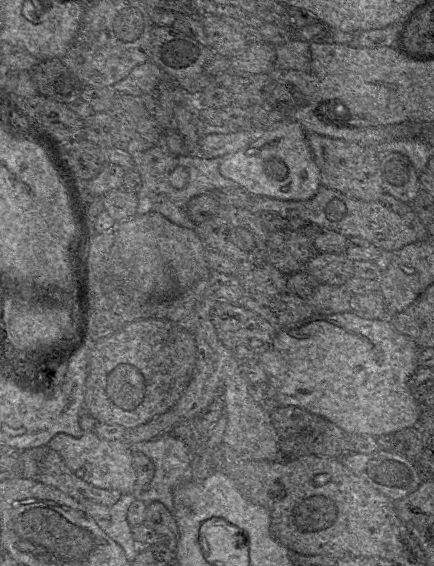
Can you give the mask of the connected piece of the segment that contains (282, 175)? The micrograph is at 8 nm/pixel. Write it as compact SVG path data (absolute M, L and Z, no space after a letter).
M283 119L256 133L247 147L222 157L219 172L252 196L296 201L311 199L321 183L320 171L306 134L302 126L293 119Z

